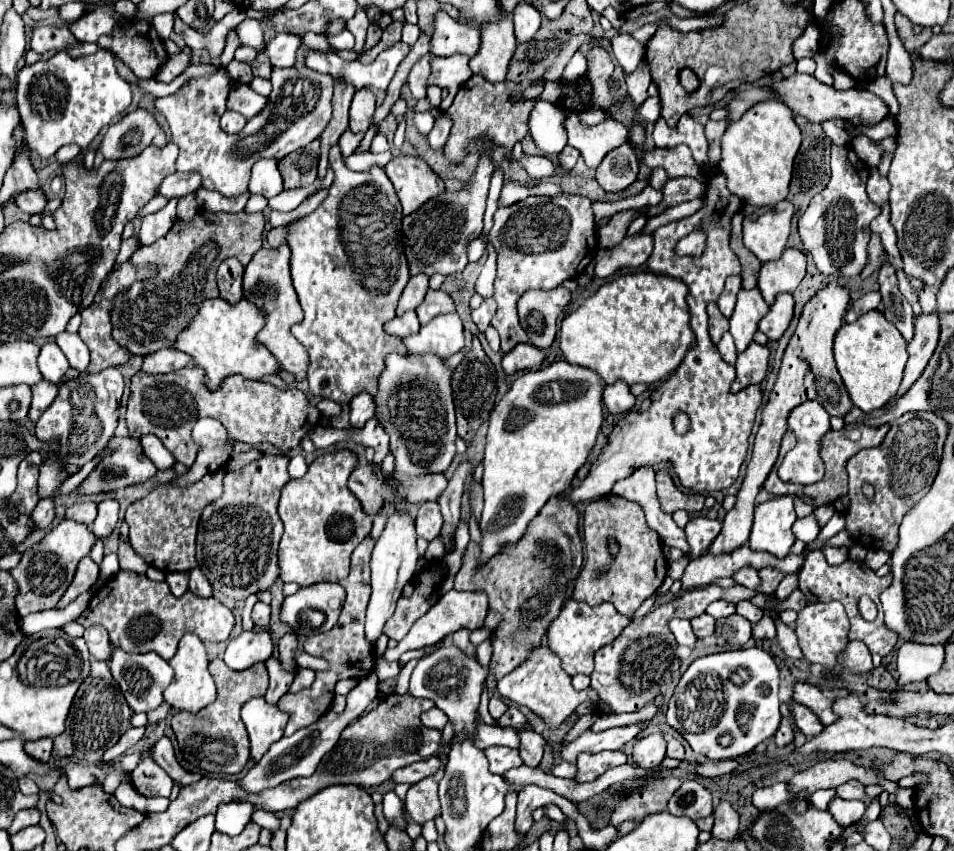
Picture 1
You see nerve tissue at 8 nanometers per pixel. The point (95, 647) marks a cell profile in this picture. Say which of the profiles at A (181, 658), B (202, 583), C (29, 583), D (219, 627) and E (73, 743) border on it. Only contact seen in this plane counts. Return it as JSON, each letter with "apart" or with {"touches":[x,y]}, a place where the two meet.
{"A":"apart","B":"apart","C":"apart","D":{"touches":[104,631]},"E":{"touches":[99,660]}}

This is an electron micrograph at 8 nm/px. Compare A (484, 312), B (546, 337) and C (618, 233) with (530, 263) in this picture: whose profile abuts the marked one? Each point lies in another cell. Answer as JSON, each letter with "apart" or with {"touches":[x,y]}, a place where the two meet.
{"A":{"touches":[496,309]},"B":{"touches":[517,303]},"C":{"touches":[596,238]}}

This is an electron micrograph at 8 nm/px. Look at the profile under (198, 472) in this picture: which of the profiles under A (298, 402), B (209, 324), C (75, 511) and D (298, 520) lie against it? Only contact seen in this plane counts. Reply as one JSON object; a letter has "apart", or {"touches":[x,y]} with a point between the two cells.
{"A":{"touches":[198,444]},"B":"apart","C":"apart","D":"apart"}

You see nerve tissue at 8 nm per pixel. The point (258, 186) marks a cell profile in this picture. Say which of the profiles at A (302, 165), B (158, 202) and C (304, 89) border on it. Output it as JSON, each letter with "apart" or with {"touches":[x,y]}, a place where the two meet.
{"A":{"touches":[280,174]},"B":"apart","C":{"touches":[252,166]}}

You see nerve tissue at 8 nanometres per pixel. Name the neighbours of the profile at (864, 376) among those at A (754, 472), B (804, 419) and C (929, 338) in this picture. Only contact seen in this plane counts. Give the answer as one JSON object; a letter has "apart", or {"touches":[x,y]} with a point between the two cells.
{"A":{"touches":[837,367]},"B":"apart","C":{"touches":[902,373]}}

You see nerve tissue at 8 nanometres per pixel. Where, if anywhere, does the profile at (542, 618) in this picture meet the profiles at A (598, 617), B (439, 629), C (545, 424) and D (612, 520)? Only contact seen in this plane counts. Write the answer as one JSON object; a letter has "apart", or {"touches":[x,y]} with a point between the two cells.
{"A":{"touches":[551,621]},"B":{"touches":[478,590]},"C":{"touches":[515,543]},"D":{"touches":[583,547]}}

